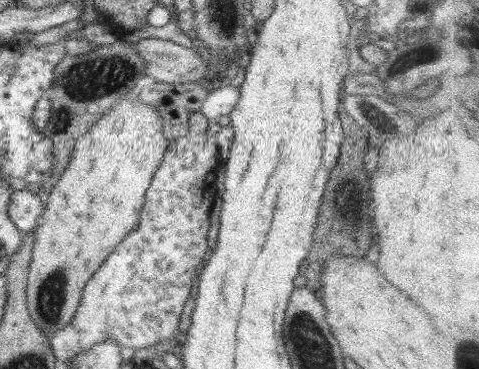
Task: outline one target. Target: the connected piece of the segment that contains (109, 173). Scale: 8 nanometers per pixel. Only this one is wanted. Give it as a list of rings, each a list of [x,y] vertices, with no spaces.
[[[123,95],[115,105],[111,105],[107,115],[101,115],[85,135],[75,139],[65,170],[59,175],[57,185],[44,198],[41,222],[33,232],[34,247],[26,295],[27,312],[37,330],[43,331],[43,334],[55,334],[69,326],[76,315],[84,286],[117,249],[125,235],[137,225],[145,203],[145,191],[163,161],[167,145],[159,113],[145,103],[139,103],[139,99],[131,99],[130,95]]]

